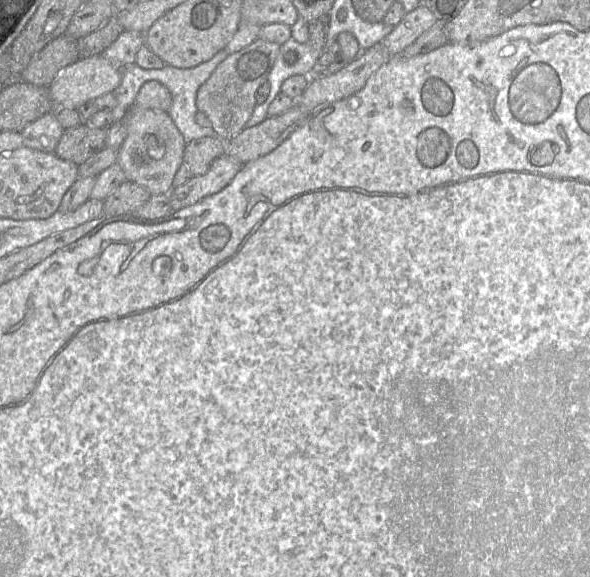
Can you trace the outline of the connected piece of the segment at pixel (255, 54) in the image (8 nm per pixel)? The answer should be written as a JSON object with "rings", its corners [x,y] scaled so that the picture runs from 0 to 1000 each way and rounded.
{"rings":[[[437,64],[420,80],[390,94],[336,154],[334,189],[353,203],[361,225],[373,241],[386,244],[417,220],[417,213],[436,182],[436,156],[453,140],[475,92],[475,80]]]}

